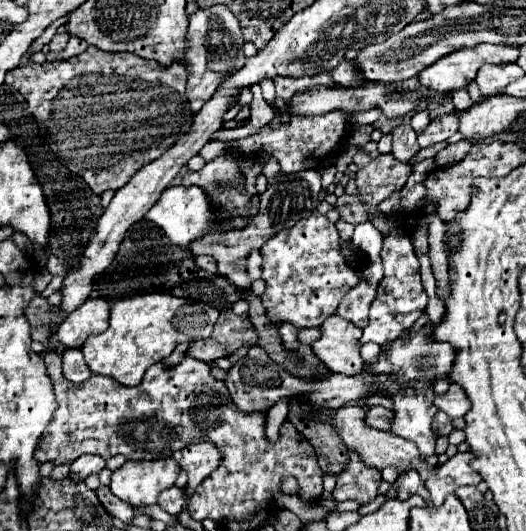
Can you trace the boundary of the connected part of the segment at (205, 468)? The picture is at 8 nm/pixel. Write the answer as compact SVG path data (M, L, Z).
M198 442L198 444L190 444L182 450L182 458L180 458L180 468L182 472L186 472L188 476L188 484L184 488L184 494L192 494L196 490L196 486L210 476L210 472L214 472L220 466L220 452L216 446L212 446L212 442Z

